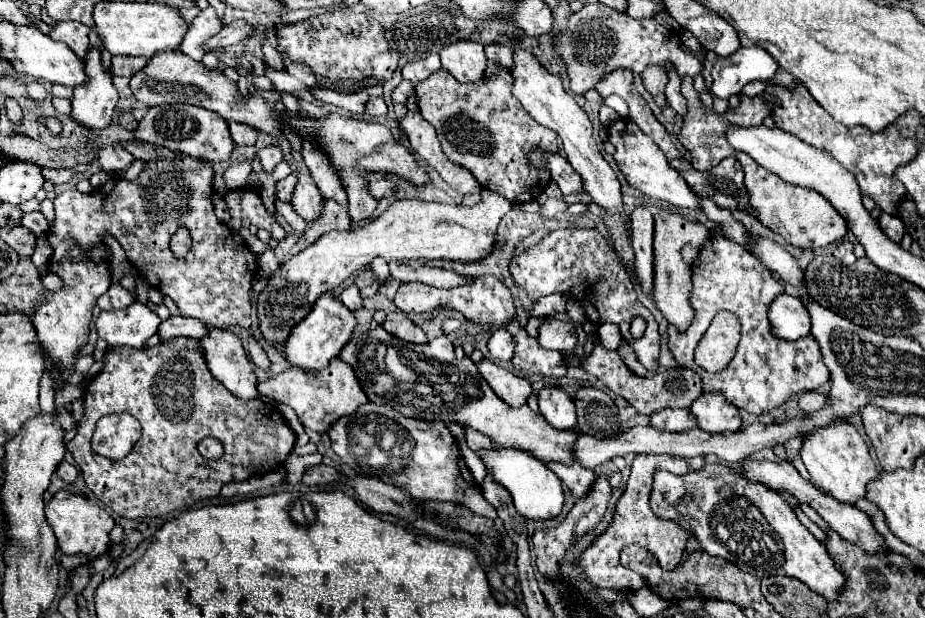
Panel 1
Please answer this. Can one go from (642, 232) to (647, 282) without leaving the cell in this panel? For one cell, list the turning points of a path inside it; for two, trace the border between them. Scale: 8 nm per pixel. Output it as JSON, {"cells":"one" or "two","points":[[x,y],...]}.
{"cells":"one","points":[[647,256]]}

